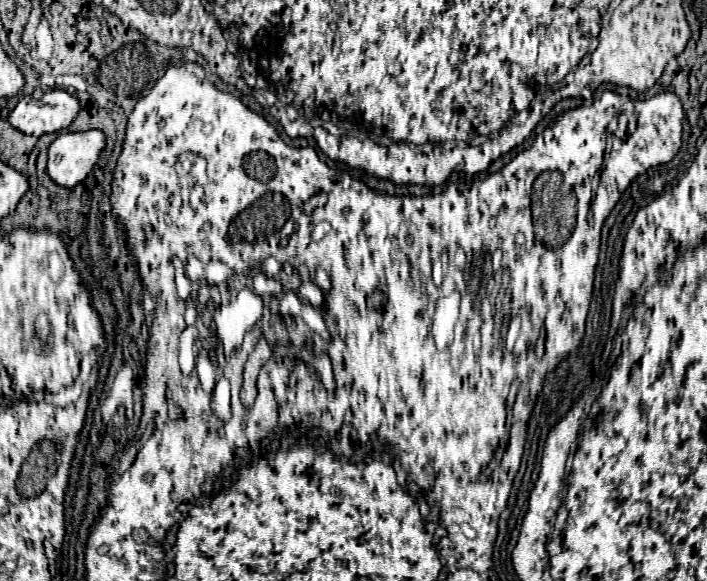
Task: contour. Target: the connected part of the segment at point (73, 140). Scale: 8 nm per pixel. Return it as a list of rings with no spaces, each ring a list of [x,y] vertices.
[[[100,130],[62,132],[48,148],[48,176],[64,188],[80,184],[94,168],[104,148],[104,134]]]

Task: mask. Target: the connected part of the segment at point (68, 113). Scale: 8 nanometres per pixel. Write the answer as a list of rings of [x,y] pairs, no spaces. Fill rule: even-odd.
[[[46,90],[40,98],[22,96],[6,120],[22,134],[42,136],[68,128],[78,110],[78,100],[66,90]]]

